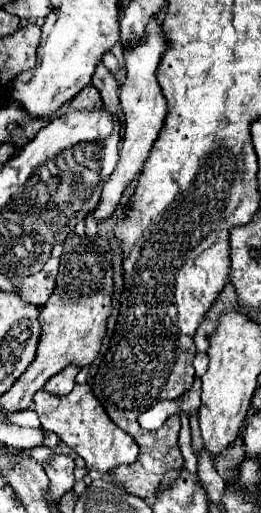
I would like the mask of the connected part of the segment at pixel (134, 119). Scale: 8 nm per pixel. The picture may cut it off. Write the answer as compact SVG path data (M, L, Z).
M152 19L148 25L148 33L146 33L146 41L144 45L138 47L130 47L124 49L124 67L126 67L126 81L122 85L120 91L120 103L122 103L122 111L124 111L124 141L120 143L120 161L116 171L104 181L102 185L102 195L100 195L100 203L94 209L94 217L96 221L104 221L108 219L120 205L124 191L128 189L128 185L136 179L136 175L142 171L144 161L150 155L152 143L156 141L160 129L162 129L162 121L166 117L166 99L162 95L162 89L158 85L156 79L156 69L160 65L160 59L166 51L164 45L164 33L160 29L158 19Z

